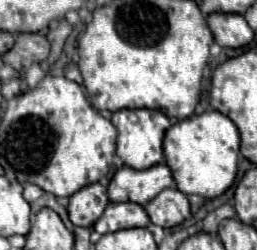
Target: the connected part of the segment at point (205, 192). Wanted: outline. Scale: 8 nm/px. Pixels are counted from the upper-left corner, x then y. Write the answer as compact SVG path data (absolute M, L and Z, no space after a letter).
M209 110L173 124L165 134L163 152L167 166L173 172L175 184L183 194L217 198L235 180L239 156L239 132L237 126L227 116L223 116L217 110Z

